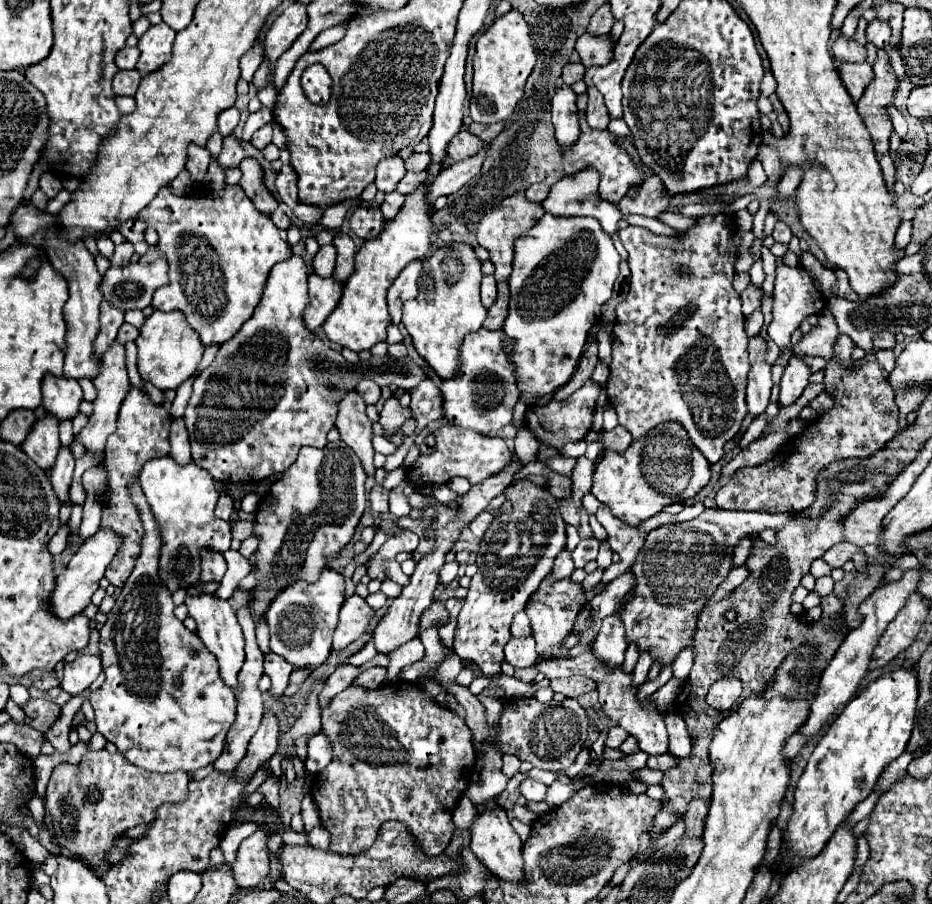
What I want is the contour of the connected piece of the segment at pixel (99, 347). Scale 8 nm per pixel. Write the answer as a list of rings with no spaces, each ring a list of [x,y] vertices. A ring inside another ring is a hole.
[[[107,300],[101,302],[101,330],[95,338],[95,352],[101,356],[117,338],[117,330],[123,324],[123,310],[107,304]]]

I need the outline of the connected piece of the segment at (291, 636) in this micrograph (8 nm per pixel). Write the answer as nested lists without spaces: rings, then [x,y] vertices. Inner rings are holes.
[[[327,570],[315,584],[295,584],[287,588],[287,592],[279,594],[275,604],[267,610],[271,650],[285,658],[293,668],[321,666],[331,652],[331,632],[337,626],[339,608],[345,600],[343,590],[343,576],[335,570]]]

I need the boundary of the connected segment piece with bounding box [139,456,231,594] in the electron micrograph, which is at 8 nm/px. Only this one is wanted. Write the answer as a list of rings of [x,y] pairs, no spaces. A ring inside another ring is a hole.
[[[171,456],[159,460],[149,460],[139,476],[141,490],[151,506],[155,522],[161,530],[161,550],[159,550],[159,578],[175,594],[181,588],[191,588],[201,582],[199,562],[201,550],[227,552],[231,544],[231,526],[225,520],[219,520],[213,510],[217,504],[215,482],[203,468],[195,462],[187,466],[175,464]]]

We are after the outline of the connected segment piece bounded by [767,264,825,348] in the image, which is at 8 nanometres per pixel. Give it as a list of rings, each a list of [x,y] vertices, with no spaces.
[[[777,266],[777,278],[775,278],[775,292],[773,292],[773,322],[767,328],[769,338],[781,348],[791,346],[789,338],[793,330],[801,326],[801,322],[811,316],[819,314],[825,308],[825,298],[821,292],[817,292],[811,276],[803,268],[789,268],[789,266]]]

